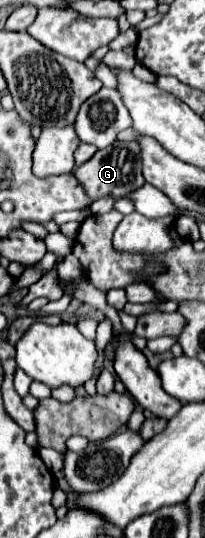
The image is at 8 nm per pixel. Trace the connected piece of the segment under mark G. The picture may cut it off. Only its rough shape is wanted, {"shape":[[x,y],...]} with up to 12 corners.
{"shape":[[136,142],[98,150],[72,174],[92,202],[144,184]]}

